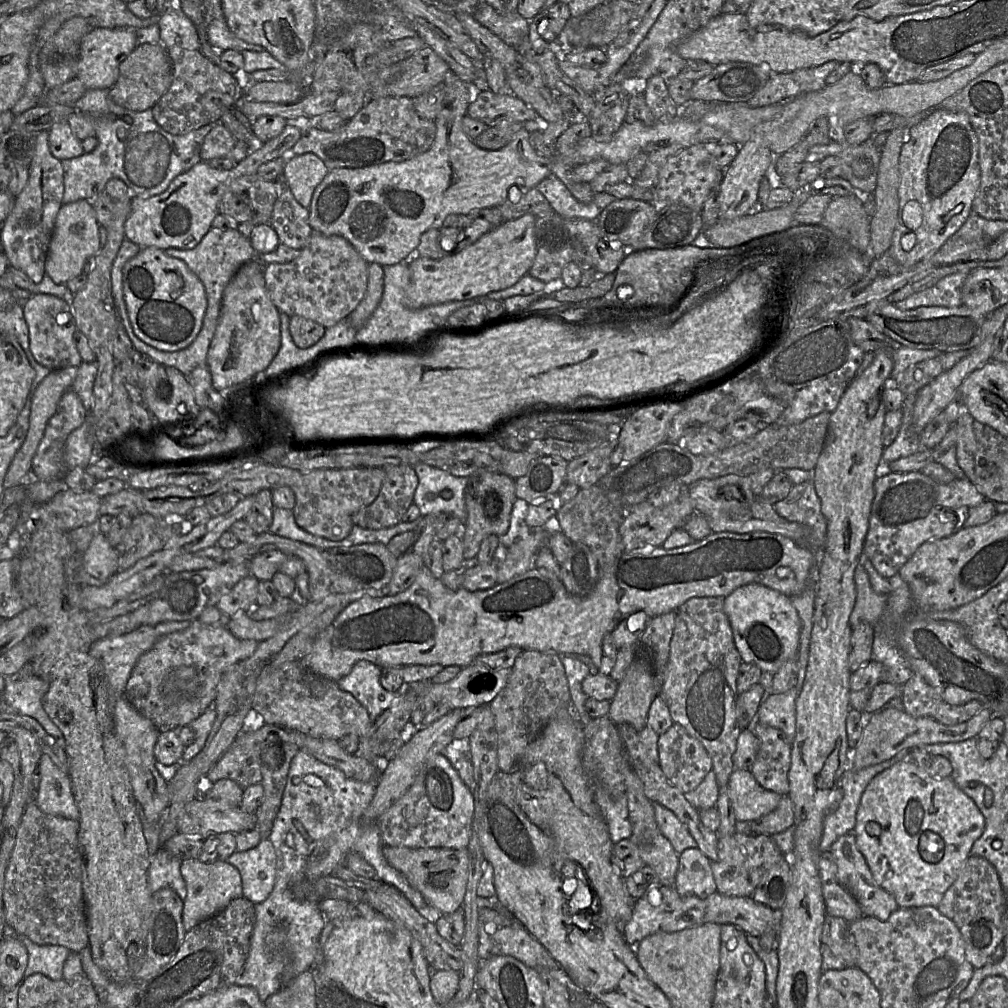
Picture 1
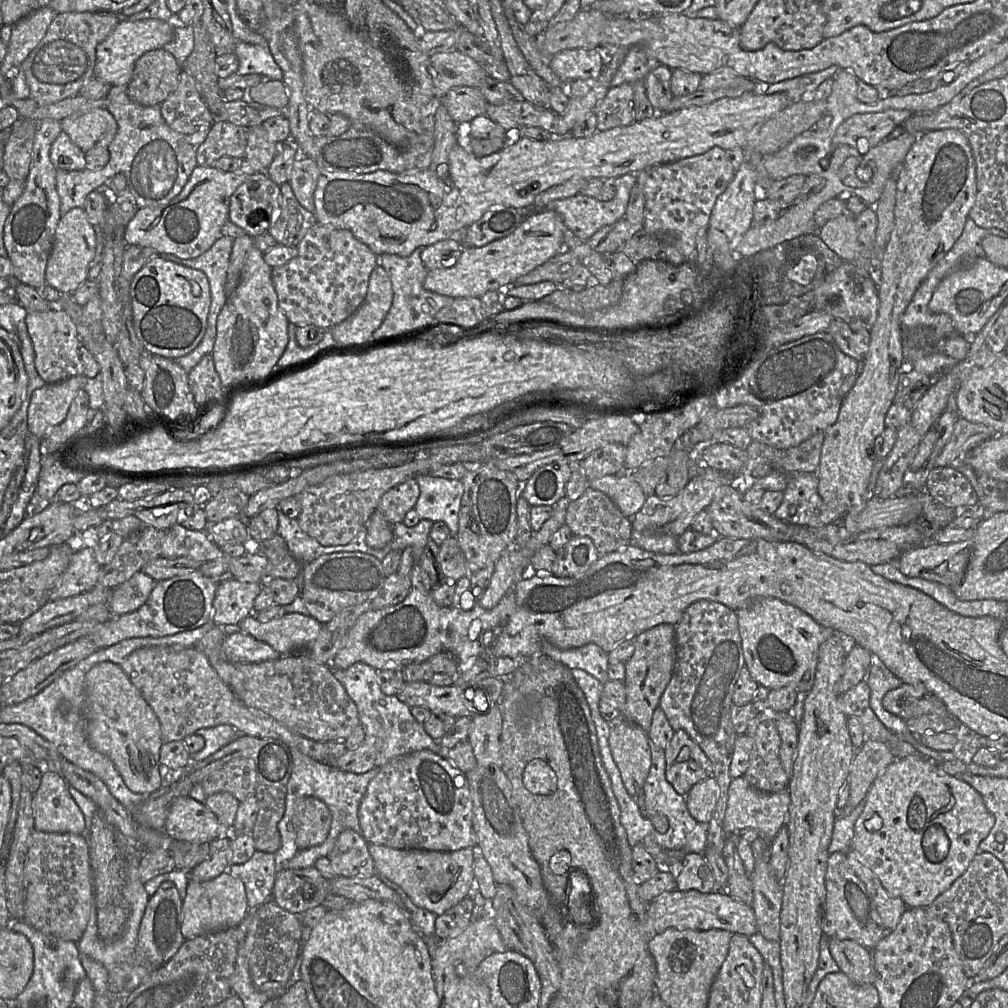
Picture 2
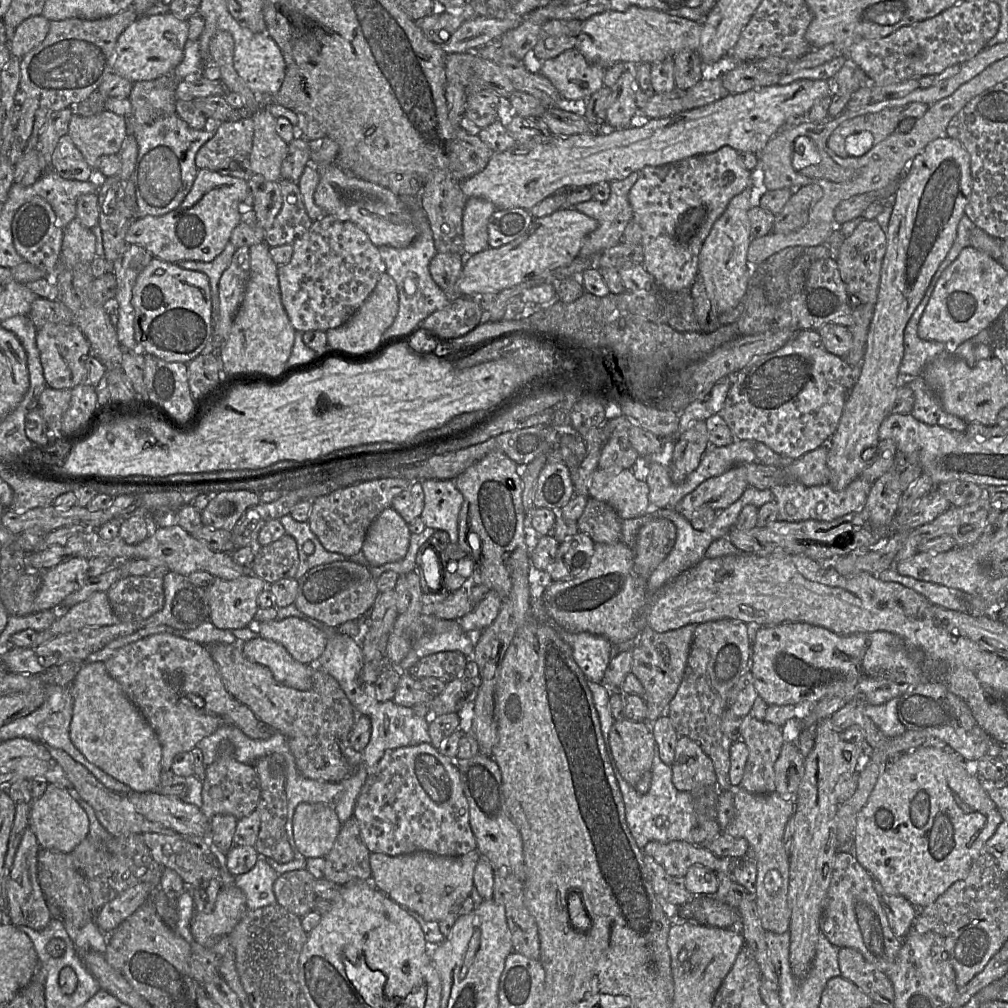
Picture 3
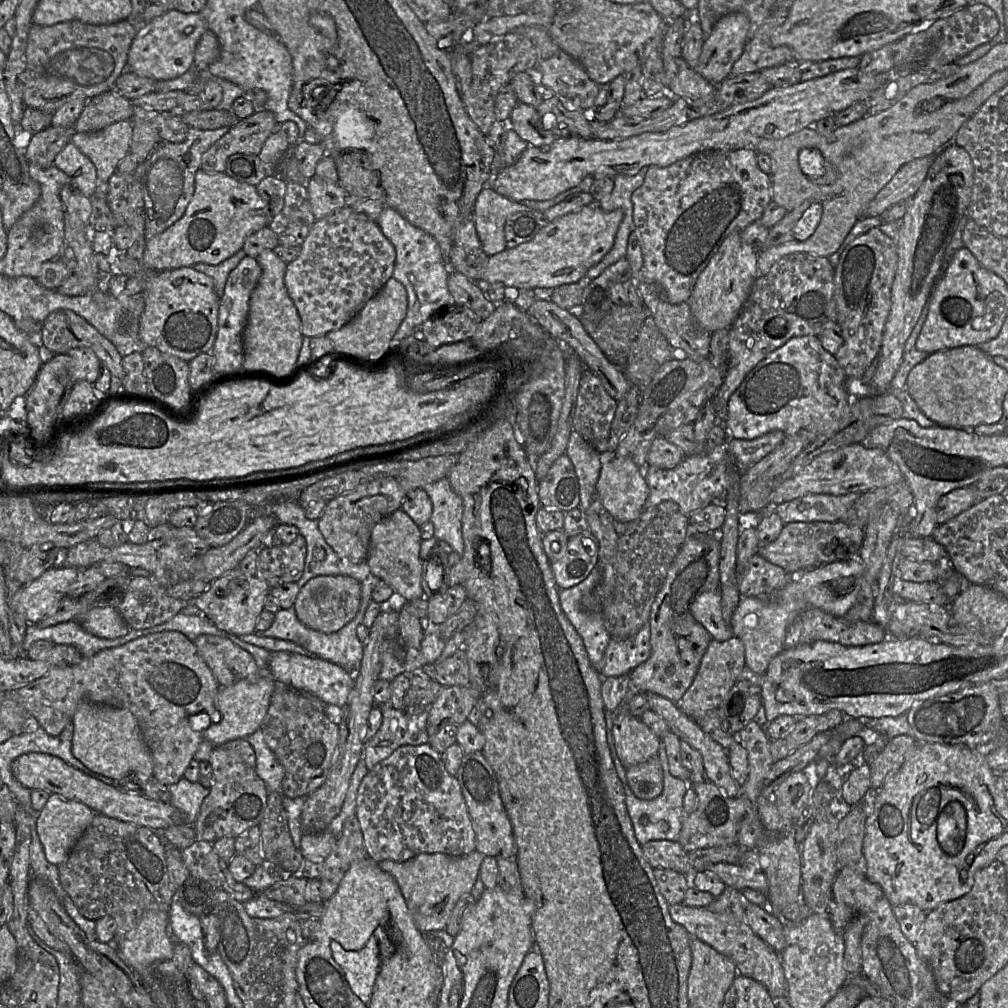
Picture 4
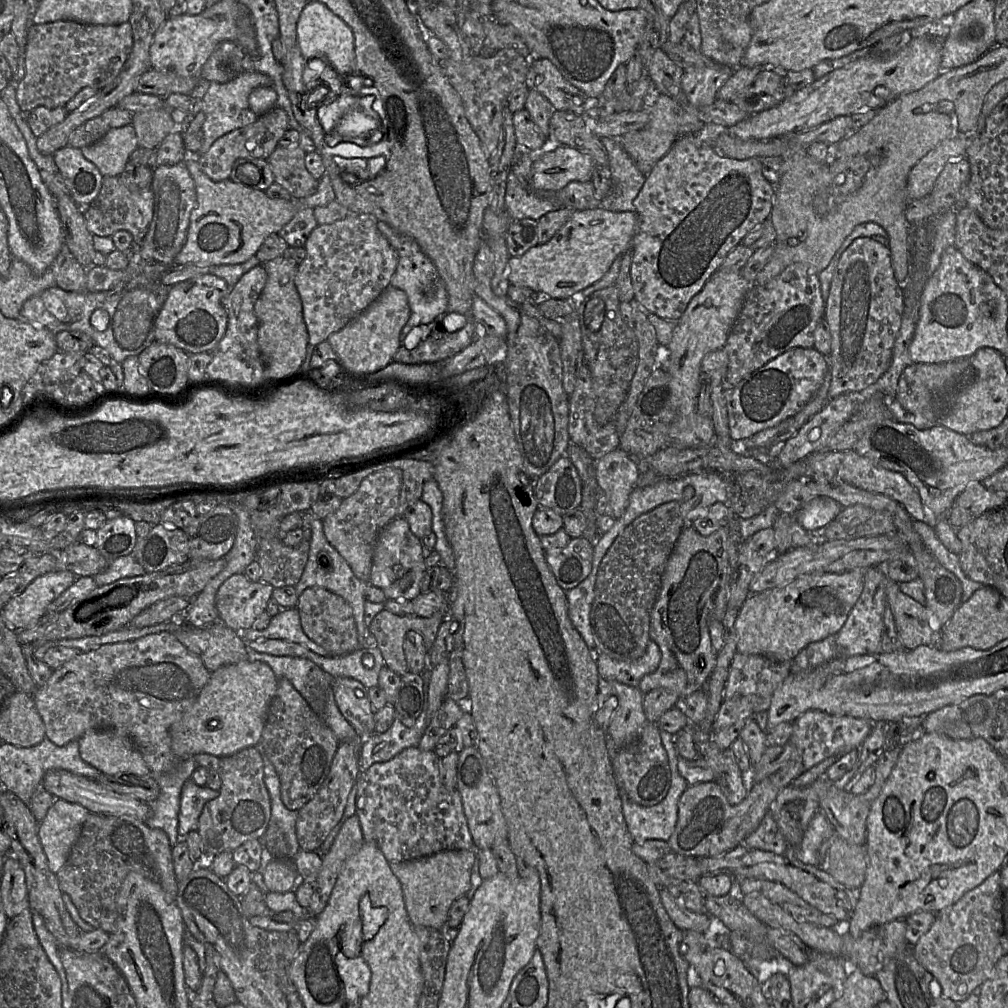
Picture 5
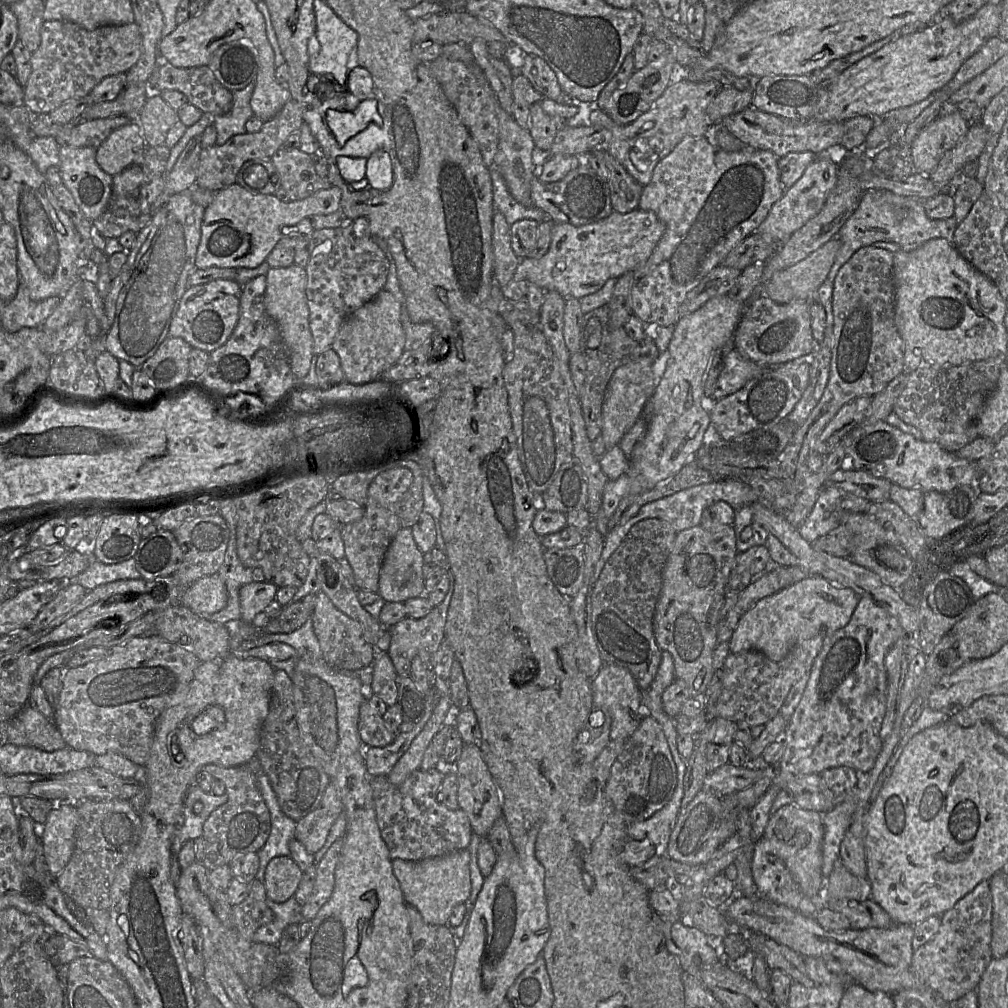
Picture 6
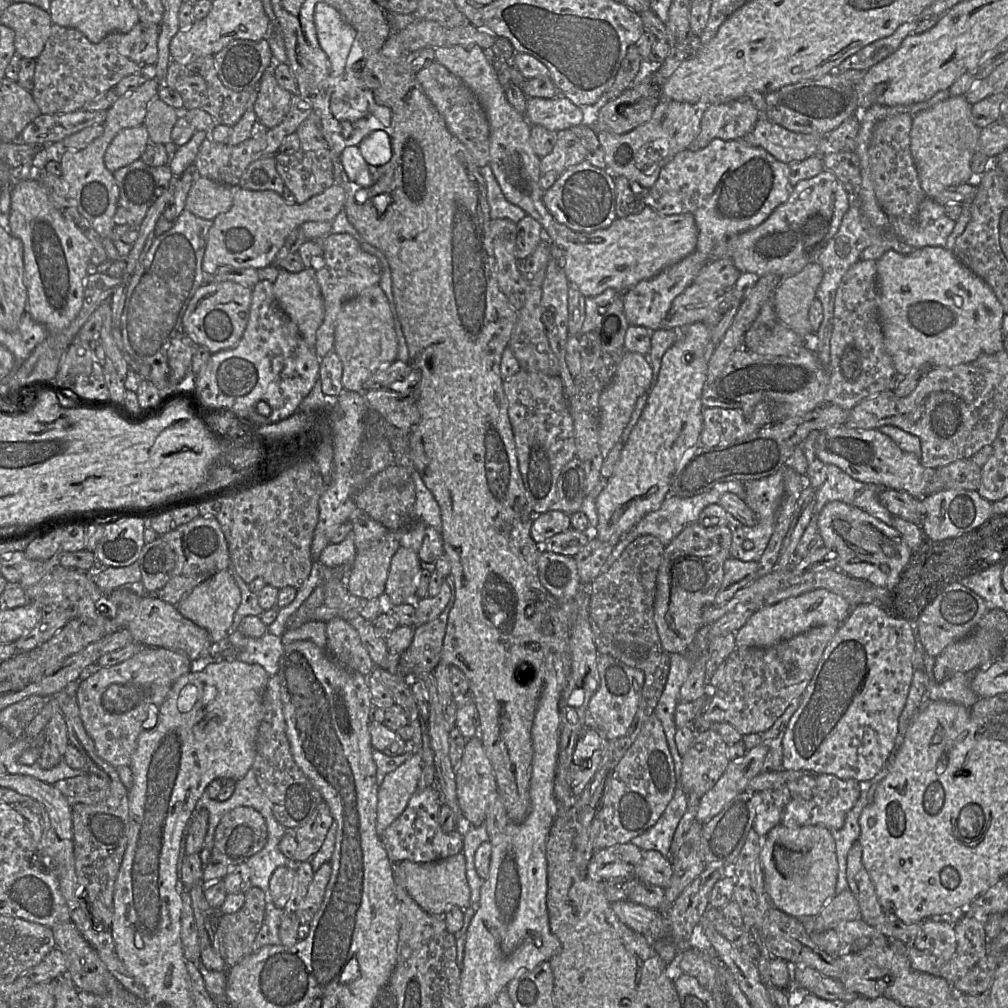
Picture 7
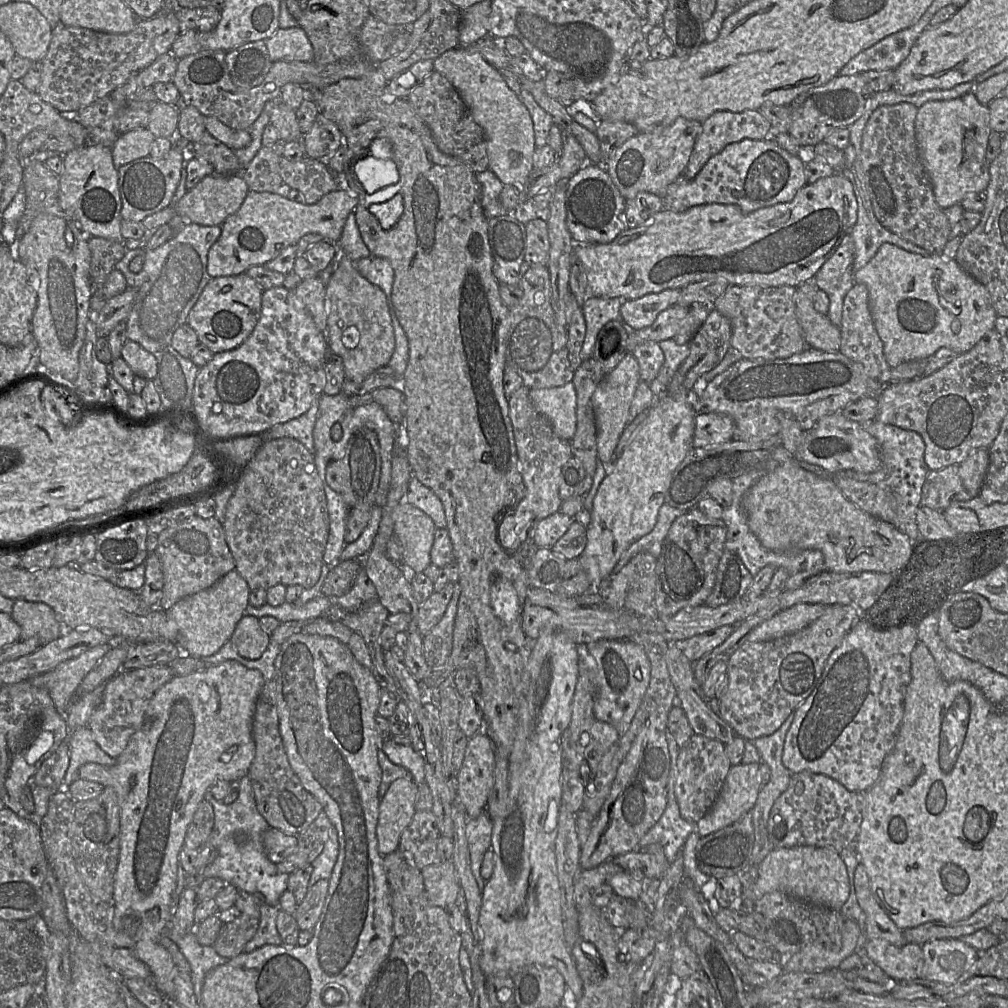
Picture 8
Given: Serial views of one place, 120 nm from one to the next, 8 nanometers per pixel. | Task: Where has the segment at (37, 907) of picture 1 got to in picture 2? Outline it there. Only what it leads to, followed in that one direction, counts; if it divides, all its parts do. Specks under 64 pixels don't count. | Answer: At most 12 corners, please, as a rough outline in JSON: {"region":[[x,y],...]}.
{"region":[[35,830],[23,921],[78,942],[94,903],[85,835]]}

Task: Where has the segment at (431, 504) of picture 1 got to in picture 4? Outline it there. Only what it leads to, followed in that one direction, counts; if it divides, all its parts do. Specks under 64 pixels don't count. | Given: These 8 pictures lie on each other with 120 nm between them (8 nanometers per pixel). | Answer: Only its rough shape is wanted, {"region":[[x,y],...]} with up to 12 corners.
{"region":[[447,477],[423,489],[435,540],[462,556],[462,499]]}

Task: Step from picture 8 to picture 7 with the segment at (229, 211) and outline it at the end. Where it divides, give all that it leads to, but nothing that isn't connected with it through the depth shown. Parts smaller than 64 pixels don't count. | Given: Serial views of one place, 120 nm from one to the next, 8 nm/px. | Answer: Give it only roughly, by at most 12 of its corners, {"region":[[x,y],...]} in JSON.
{"region":[[203,177],[185,209],[214,220],[231,208],[232,187]]}

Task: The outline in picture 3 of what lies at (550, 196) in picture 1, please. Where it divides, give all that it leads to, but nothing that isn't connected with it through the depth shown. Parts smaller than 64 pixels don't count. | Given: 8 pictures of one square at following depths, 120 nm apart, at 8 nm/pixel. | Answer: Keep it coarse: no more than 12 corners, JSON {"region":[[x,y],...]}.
{"region":[[636,171],[611,182],[606,202],[574,206],[598,222],[578,257],[593,257],[622,242],[634,218],[629,193]]}

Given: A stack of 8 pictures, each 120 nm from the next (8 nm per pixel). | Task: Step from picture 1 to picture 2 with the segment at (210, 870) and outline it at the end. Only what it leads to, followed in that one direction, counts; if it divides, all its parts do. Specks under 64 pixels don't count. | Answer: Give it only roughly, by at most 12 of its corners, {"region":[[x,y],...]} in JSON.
{"region":[[229,868],[189,881],[185,940],[235,928],[248,913]]}

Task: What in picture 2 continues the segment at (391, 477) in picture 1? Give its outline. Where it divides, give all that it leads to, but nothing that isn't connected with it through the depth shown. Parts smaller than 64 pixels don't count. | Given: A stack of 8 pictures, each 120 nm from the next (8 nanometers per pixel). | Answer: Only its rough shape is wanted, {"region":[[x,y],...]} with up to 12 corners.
{"region":[[412,478],[388,490],[377,506],[392,525],[403,523],[420,496]]}

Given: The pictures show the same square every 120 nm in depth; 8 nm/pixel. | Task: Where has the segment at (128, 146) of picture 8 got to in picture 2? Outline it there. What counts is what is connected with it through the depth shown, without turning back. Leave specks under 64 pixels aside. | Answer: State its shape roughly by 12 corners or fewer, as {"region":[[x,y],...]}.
{"region":[[106,108],[75,113],[61,126],[83,152],[108,148],[118,130]]}

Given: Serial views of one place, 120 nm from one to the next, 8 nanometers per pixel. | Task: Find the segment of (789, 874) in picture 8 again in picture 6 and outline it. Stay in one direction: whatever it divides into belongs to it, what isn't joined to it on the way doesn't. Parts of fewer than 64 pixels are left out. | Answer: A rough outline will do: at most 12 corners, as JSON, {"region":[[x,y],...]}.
{"region":[[794,803],[772,814],[764,837],[802,892],[817,896],[822,814]]}

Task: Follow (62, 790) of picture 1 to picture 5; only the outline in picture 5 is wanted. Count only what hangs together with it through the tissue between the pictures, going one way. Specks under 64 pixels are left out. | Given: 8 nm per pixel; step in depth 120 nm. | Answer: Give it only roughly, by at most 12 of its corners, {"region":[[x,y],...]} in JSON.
{"region":[[58,798],[39,823],[51,872],[67,862],[88,814]]}

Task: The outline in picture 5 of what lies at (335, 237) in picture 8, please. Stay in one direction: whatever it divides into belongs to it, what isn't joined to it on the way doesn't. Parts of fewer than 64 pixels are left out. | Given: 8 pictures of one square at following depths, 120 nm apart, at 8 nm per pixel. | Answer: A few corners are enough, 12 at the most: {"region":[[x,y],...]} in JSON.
{"region":[[184,162],[197,205],[174,265],[255,256],[298,211],[335,200],[330,178],[305,198],[270,198]]}

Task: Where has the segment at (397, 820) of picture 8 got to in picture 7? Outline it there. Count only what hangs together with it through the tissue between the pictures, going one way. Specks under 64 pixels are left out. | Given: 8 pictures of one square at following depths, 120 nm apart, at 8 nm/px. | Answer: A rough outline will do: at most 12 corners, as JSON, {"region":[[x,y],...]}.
{"region":[[419,753],[378,787],[376,832],[405,810],[418,789]]}

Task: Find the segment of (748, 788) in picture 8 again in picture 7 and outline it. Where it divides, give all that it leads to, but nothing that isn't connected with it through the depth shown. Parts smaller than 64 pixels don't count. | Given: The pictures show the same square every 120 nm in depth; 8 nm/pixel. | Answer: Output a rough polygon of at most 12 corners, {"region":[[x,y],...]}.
{"region":[[762,742],[700,799],[695,820],[705,824],[762,772]]}

